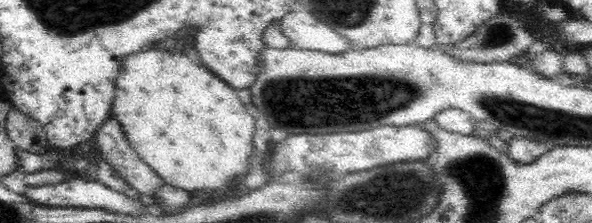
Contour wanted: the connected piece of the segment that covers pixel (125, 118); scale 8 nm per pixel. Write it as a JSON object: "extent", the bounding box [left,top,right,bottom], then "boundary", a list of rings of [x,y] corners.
{"extent":[112,47,255,196],"boundary":[[[150,47],[125,55],[116,80],[112,113],[142,161],[166,185],[181,188],[192,196],[196,191],[213,192],[225,185],[235,185],[250,171],[255,145],[254,116],[245,109],[237,89],[209,71],[202,61],[195,62],[181,51],[170,52]]]}

